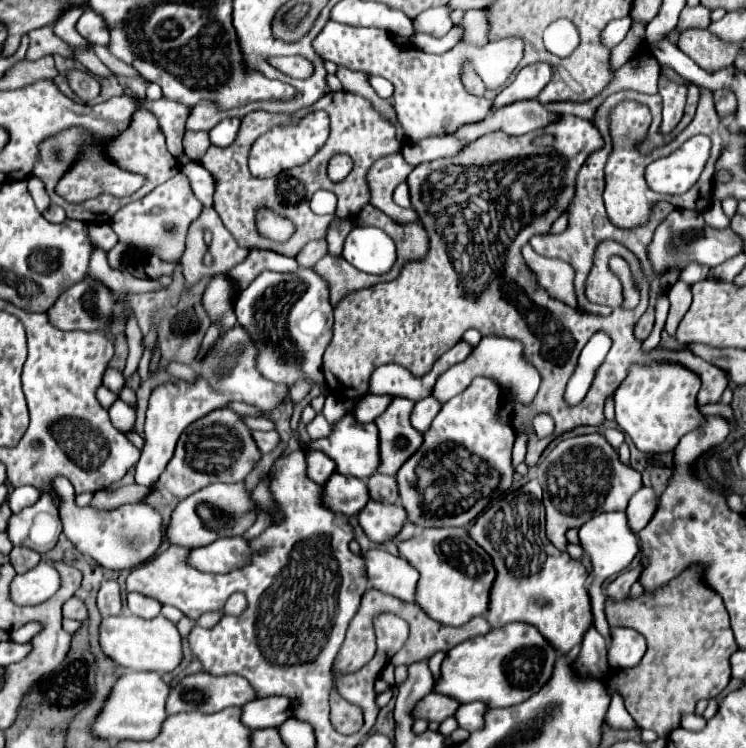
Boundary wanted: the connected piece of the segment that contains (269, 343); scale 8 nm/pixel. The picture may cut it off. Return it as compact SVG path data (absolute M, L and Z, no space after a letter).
M299 268L289 274L261 272L233 304L239 324L243 324L255 346L259 346L257 366L273 382L291 386L297 378L323 382L323 352L331 342L333 308L329 304L329 284L313 268Z

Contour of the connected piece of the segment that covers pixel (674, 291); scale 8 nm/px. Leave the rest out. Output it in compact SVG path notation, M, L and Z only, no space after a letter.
M679 280L669 288L667 298L671 302L671 308L669 308L664 329L674 337L680 321L683 320L683 314L691 306L691 286Z

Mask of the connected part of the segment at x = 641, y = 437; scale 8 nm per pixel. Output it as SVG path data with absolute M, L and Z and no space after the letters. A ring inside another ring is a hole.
M679 364L631 366L629 376L613 398L617 424L631 436L637 450L645 454L671 452L687 432L705 424L705 416L697 408L699 388L699 376L689 370L681 370Z

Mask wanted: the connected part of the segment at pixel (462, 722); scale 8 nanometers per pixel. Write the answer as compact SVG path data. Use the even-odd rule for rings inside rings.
M471 702L471 704L463 704L455 718L459 722L459 728L467 730L467 732L475 732L479 730L479 726L483 726L483 716L487 712L487 704L483 702Z

